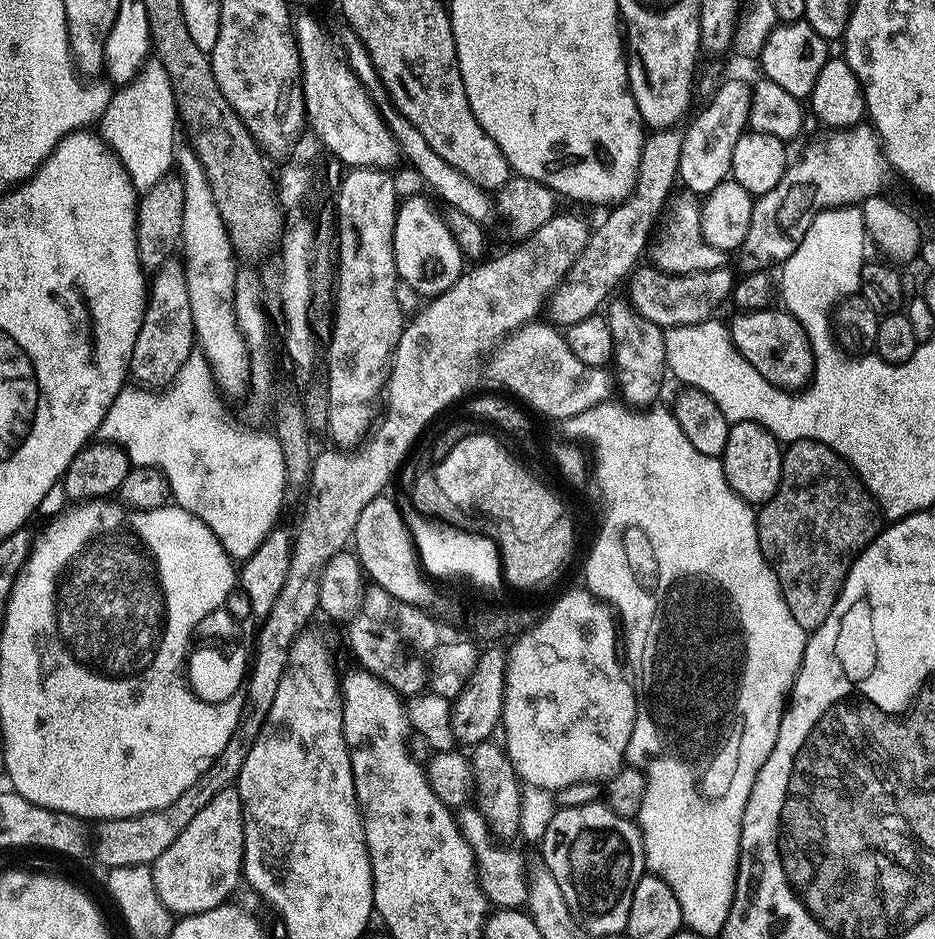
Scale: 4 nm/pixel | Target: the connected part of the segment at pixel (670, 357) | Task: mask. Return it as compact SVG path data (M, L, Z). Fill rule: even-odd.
M703 320L701 324L678 325L664 333L664 359L669 373L681 381L681 385L702 390L722 410L732 424L754 422L764 427L768 424L768 395L762 387L762 378L754 366L750 366L730 339L730 332L716 321Z

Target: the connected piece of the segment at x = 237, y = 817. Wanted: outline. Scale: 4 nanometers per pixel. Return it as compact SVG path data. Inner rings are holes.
M235 787L223 788L198 814L194 814L190 824L174 838L174 844L170 846L156 863L151 865L152 881L156 887L158 898L168 911L179 914L181 917L193 916L196 912L209 912L212 908L219 908L224 900L236 887L242 884L242 869L244 867L244 803L236 793Z

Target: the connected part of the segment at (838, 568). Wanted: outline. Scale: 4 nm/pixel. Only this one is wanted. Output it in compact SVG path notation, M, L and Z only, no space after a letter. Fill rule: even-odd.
M798 440L783 449L778 490L756 512L756 533L760 549L780 583L782 598L794 614L794 622L805 634L816 631L830 614L844 588L852 562L880 535L882 513L868 487L860 481L852 465L821 440Z

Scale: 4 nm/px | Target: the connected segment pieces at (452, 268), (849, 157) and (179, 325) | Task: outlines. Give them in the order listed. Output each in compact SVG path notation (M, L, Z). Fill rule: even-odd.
M412 196L396 210L394 226L394 258L396 275L425 298L433 298L450 290L465 271L464 256L460 253L461 241L448 228L445 217L439 211L430 214L433 201Z
M860 122L855 127L832 130L828 134L825 140L806 145L804 153L789 163L778 186L753 203L750 230L742 248L754 259L770 259L772 248L781 254L791 252L794 247L792 231L803 229L810 214L863 202L868 196L877 195L887 182L890 173L888 157L880 137L867 123Z
M169 258L162 262L160 268L155 269L153 278L150 280L150 291L148 303L144 306L144 321L138 330L138 342L134 342L132 351L132 363L130 365L131 375L137 376L137 381L145 382L147 385L155 385L155 380L160 382L171 381L178 374L182 362L190 358L190 354L197 347L196 327L194 326L194 314L190 310L190 294L186 286L186 274L184 273L184 261L180 258Z

